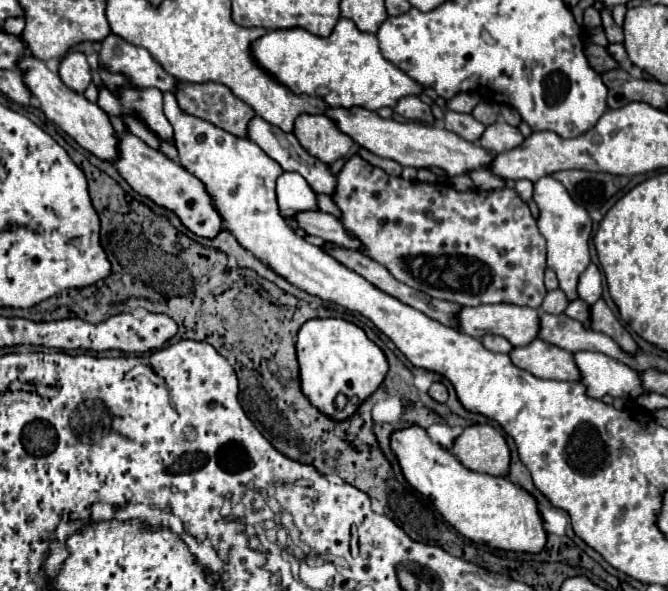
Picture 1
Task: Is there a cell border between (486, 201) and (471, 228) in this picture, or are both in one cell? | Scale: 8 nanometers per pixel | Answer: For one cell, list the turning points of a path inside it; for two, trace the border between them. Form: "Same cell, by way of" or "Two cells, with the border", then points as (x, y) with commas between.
Same cell, by way of (477, 229)

